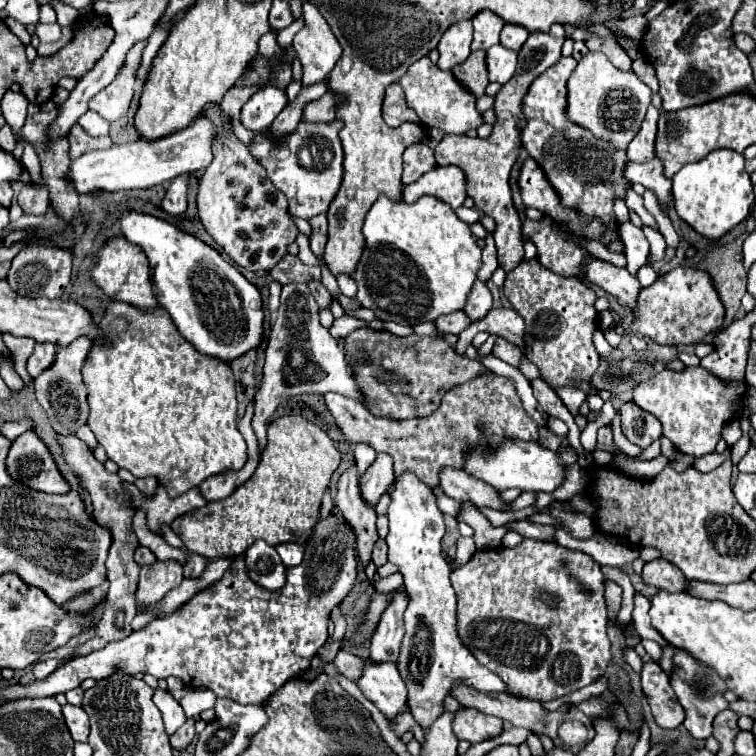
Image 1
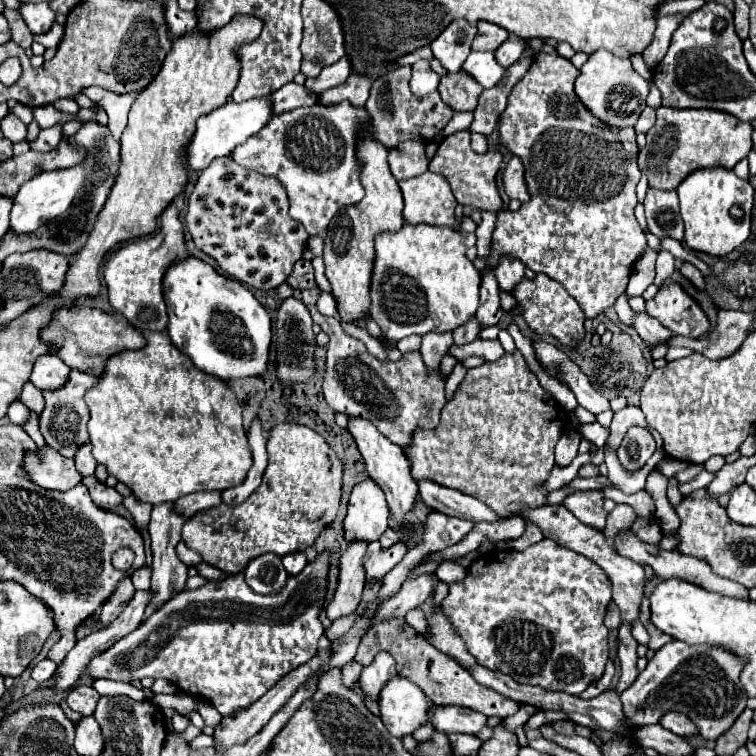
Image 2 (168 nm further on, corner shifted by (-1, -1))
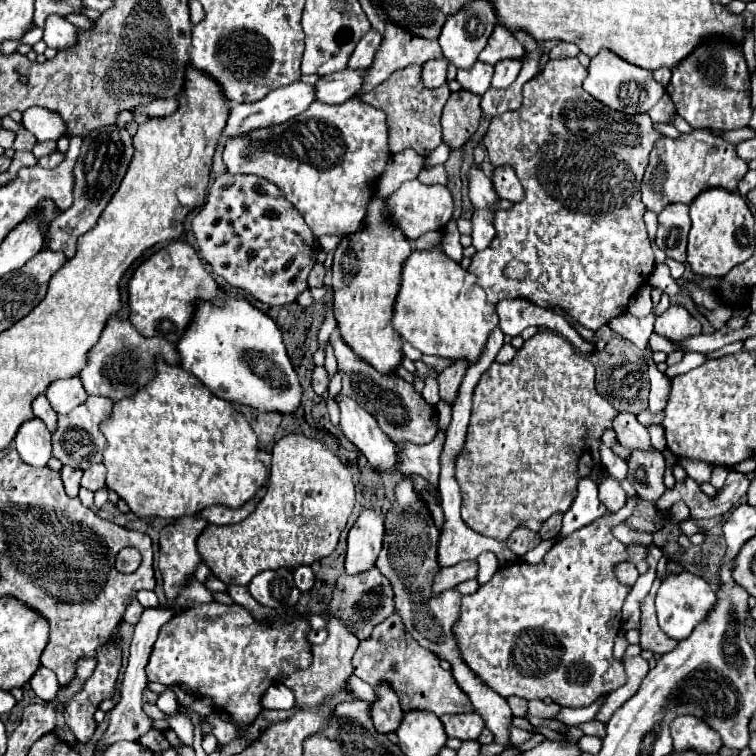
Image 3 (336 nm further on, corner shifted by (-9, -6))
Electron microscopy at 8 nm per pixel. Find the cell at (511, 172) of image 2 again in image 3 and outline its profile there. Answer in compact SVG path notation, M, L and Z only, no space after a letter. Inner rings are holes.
M495 167L491 183L493 183L493 189L497 191L499 199L507 199L513 203L523 199L523 187L511 167Z

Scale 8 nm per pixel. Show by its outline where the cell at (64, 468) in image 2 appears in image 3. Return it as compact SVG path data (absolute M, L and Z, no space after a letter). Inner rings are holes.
M63 465L61 477L63 477L65 493L67 493L69 497L77 497L77 493L79 493L79 481L81 481L81 477L83 477L83 471L81 471L81 469L73 469L73 467L69 467L69 465Z

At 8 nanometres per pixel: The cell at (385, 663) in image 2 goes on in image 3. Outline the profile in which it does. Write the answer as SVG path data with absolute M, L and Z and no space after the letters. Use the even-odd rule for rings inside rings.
M381 683L379 687L375 687L375 693L377 693L379 701L373 703L373 707L371 707L373 725L383 735L397 731L397 727L401 725L403 711L399 707L399 699L397 699L395 691L387 683Z

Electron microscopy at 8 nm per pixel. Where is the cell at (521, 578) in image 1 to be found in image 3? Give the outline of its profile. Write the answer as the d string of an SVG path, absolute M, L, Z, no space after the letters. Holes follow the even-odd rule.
M637 495L628 497L627 503L615 514L599 517L599 519L595 519L593 523L589 523L589 525L585 525L585 527L581 527L581 529L577 529L577 531L573 531L573 533L567 535L563 541L555 543L555 545L547 551L547 555L543 557L541 563L529 565L529 563L521 563L521 561L519 561L519 563L509 565L509 567L501 567L501 569L491 577L491 581L485 583L483 587L479 587L473 595L463 595L463 599L461 599L461 617L459 617L459 621L457 621L457 625L455 625L455 637L457 637L457 641L459 641L459 649L461 649L461 653L463 653L465 663L467 663L491 689L495 689L501 697L505 697L505 699L507 699L507 697L521 697L521 699L545 699L545 697L549 697L553 703L557 703L557 705L561 705L561 707L589 707L589 705L595 703L601 695L605 695L605 693L609 693L609 691L613 691L613 689L625 685L627 675L625 675L625 671L623 671L623 663L613 657L613 639L617 637L617 633L619 633L619 629L621 629L621 621L623 621L623 619L621 619L621 605L623 605L623 601L625 601L625 597L627 597L627 593L629 593L631 587L625 587L625 585L615 577L615 571L613 571L613 569L615 569L617 563L621 563L621 561L627 559L627 547L613 537L611 527L613 527L613 525L619 525L619 523L628 519L632 515L638 500L639 497Z

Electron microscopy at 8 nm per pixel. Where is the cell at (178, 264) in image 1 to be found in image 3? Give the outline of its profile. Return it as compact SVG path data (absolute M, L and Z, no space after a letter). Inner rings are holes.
M223 293L223 297L225 307L197 303L193 327L177 343L181 367L193 373L213 395L229 403L247 405L263 413L295 413L303 389L275 321L237 295Z

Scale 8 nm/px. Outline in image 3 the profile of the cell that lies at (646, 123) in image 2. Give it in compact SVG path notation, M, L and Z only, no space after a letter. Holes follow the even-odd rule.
M667 93L661 97L661 103L657 103L657 105L649 111L649 117L653 119L653 123L673 123L675 115L677 115L677 109L675 109L675 105L673 105L673 101L669 99Z

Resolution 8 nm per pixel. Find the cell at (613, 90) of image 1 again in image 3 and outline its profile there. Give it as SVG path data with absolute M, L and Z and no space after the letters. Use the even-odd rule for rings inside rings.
M601 49L599 55L595 55L591 59L589 75L583 83L583 89L587 93L591 93L597 101L601 101L603 105L607 105L611 109L617 109L617 111L625 111L629 115L647 113L665 93L665 89L653 79L651 71L627 63L625 59L621 59L619 55L615 55L609 49Z

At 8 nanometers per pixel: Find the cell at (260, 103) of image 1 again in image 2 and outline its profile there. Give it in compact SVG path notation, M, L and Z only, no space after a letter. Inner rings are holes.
M295 82L281 86L279 90L271 94L271 98L273 98L273 116L289 112L293 108L301 108L301 106L313 106L317 102L317 96L309 96L305 88Z

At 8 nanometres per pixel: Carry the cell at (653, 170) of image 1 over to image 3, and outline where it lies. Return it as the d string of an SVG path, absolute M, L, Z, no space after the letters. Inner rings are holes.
M673 203L659 213L657 245L667 257L685 263L687 257L687 233L691 229L689 207L683 203Z

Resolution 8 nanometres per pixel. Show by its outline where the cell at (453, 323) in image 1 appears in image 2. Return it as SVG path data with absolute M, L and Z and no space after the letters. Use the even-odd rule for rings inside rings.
M453 332L449 334L425 334L423 336L423 344L421 344L421 356L427 364L427 368L437 368L437 364L441 362L443 354L453 346Z

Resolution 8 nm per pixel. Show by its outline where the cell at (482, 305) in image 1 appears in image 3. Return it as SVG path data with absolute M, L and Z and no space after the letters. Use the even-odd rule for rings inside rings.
M463 361L463 363L453 363L453 367L449 365L447 369L443 369L439 373L437 380L441 401L445 401L449 405L455 403L459 385L461 385L461 381L465 377L465 371L467 371L467 367L465 367L465 361Z

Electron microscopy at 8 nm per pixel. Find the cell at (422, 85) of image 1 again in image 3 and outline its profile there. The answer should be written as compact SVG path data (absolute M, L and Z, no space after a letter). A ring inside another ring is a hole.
M445 57L435 59L435 61L427 61L423 65L423 85L429 89L441 87L445 83L447 67L449 67L449 59L445 59Z

